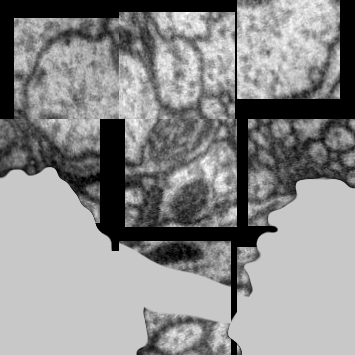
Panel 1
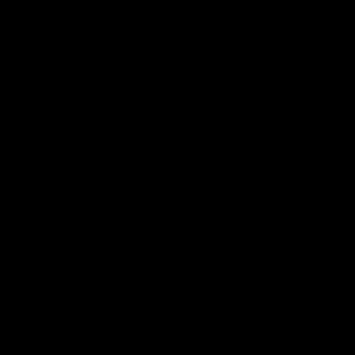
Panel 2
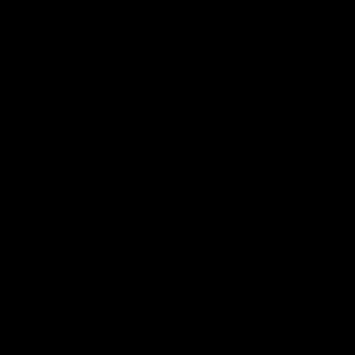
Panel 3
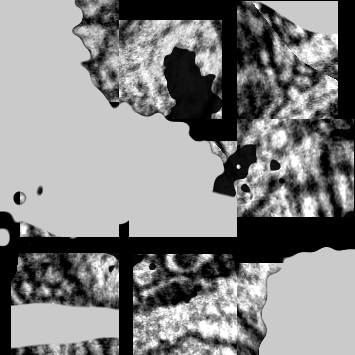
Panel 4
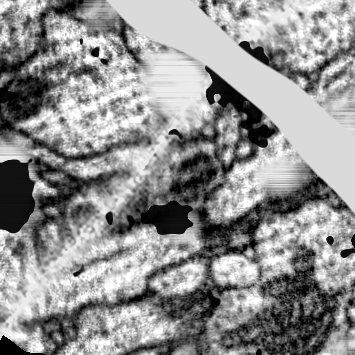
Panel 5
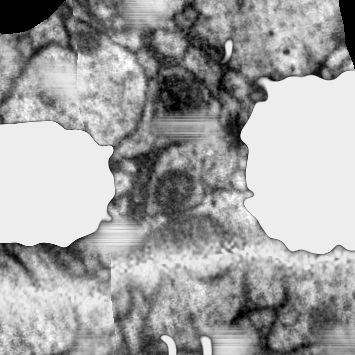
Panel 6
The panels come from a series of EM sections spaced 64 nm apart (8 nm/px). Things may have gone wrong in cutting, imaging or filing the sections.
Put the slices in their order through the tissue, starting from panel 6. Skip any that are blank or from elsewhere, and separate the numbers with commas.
6, 1, 4, 5

